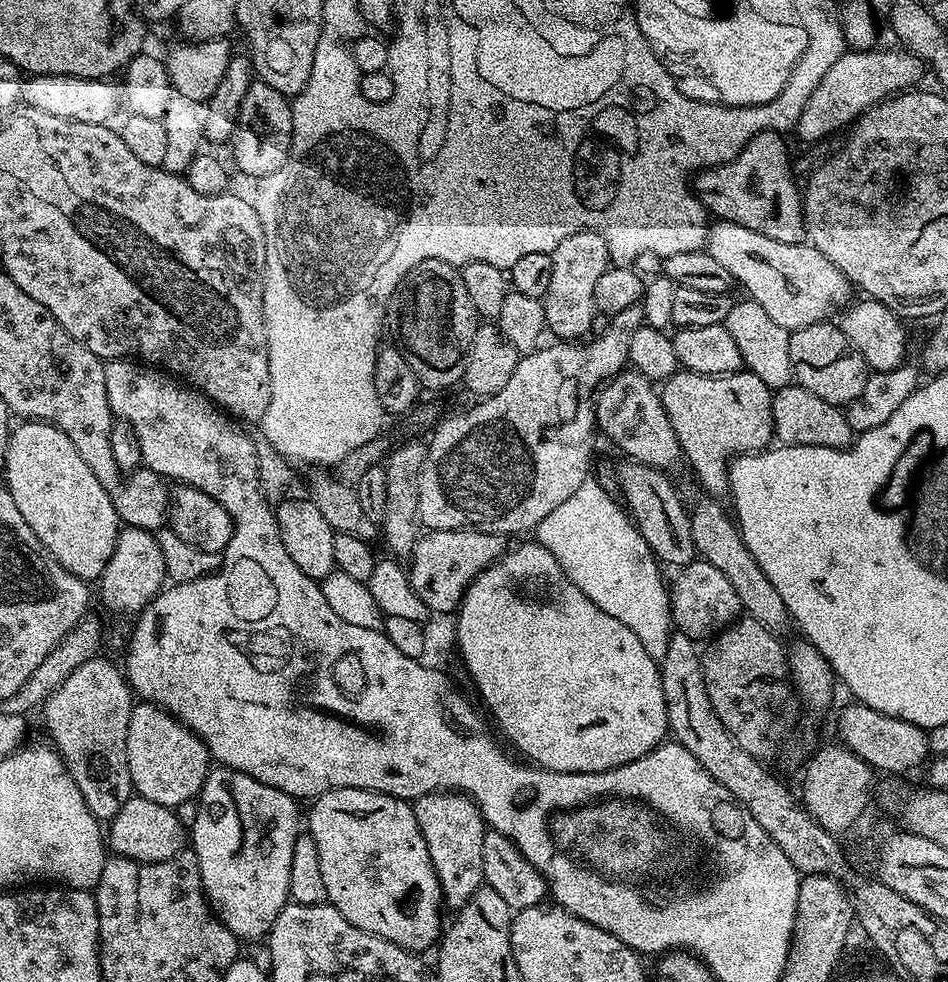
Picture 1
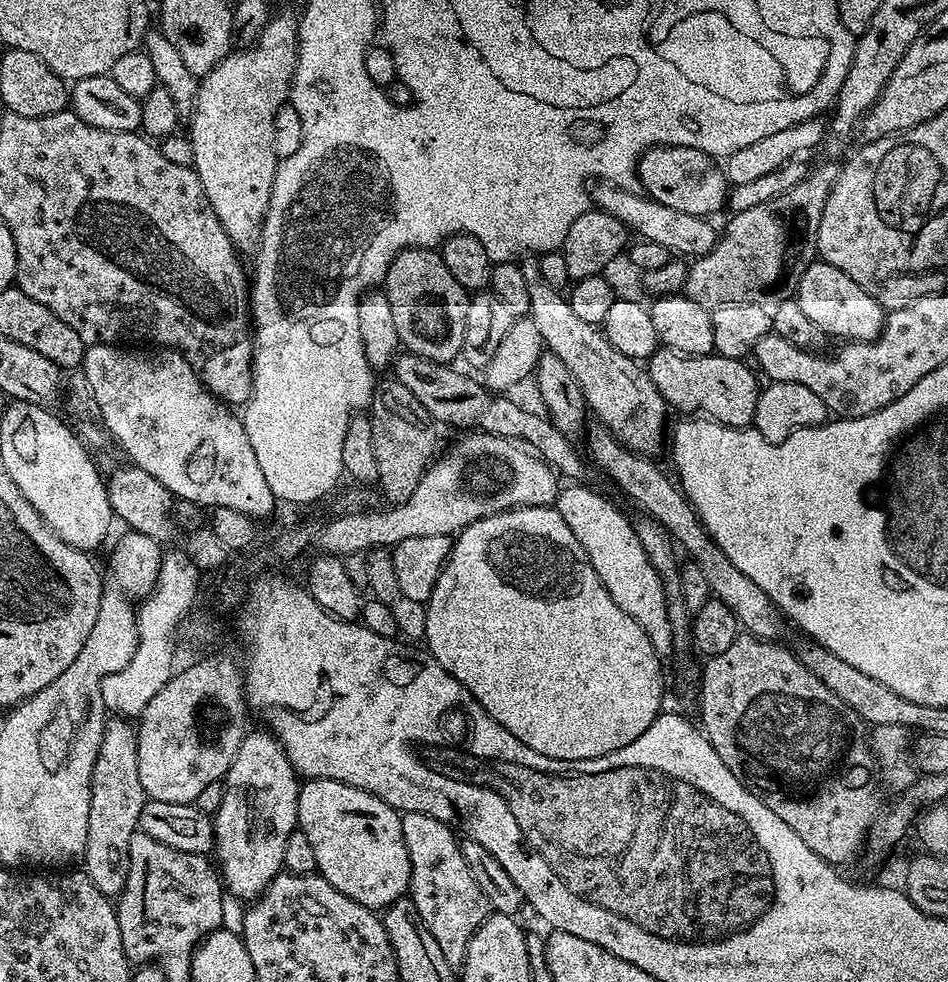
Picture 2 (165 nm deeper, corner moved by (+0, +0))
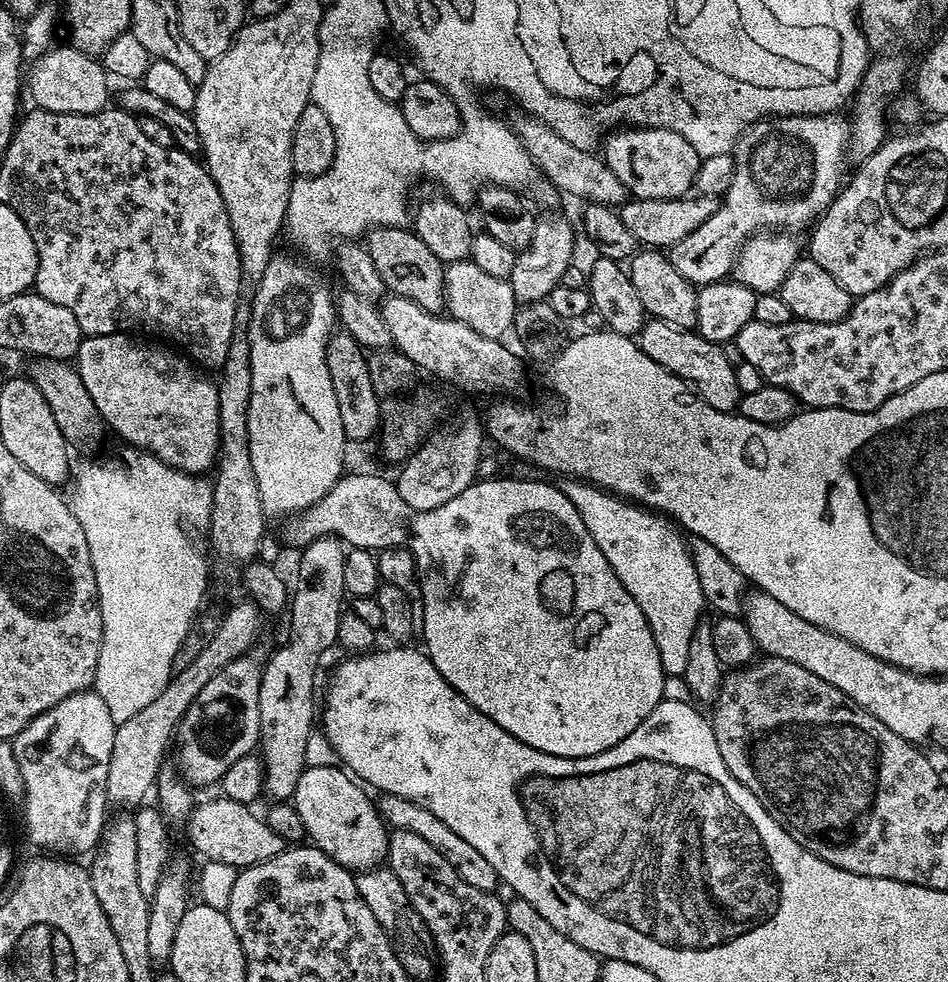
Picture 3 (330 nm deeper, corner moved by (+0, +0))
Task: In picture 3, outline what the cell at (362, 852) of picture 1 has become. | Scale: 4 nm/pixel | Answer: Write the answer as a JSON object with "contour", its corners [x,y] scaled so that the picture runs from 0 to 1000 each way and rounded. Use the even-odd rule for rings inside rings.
{"contour":[[[333,778],[330,780],[322,781],[321,786],[314,792],[314,800],[310,804],[310,809],[306,813],[306,818],[314,825],[314,830],[319,833],[319,841],[323,848],[324,854],[328,856],[330,860],[334,864],[339,864],[342,869],[349,874],[354,880],[360,880],[361,883],[368,886],[383,886],[385,884],[398,883],[408,873],[409,871],[409,853],[411,850],[410,844],[407,842],[405,834],[401,832],[400,822],[387,811],[389,808],[385,805],[383,801],[362,781],[353,780],[354,782],[349,782],[346,778]]]}

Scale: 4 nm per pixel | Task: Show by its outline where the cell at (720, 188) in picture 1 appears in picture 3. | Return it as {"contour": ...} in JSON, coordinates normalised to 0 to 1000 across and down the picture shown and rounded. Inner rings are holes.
{"contour":[[[662,128],[640,135],[635,144],[636,151],[635,162],[639,169],[648,173],[648,181],[652,181],[670,203],[715,202],[731,195],[741,161],[736,153],[711,132]]]}

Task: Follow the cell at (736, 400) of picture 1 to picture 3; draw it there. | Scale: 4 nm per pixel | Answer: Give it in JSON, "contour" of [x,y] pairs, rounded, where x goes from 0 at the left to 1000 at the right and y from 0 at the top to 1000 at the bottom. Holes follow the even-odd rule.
{"contour":[[[687,324],[680,325],[673,339],[673,349],[682,363],[690,365],[694,373],[718,383],[738,406],[744,407],[753,418],[772,420],[781,410],[783,394],[768,363],[761,351],[741,344],[737,338],[725,334],[712,334],[707,328]]]}

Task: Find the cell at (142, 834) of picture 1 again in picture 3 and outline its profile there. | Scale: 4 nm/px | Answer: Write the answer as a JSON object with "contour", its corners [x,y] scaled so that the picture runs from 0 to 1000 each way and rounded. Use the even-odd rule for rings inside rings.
{"contour":[[[235,809],[229,812],[229,815],[219,815],[216,819],[208,818],[196,836],[198,855],[205,867],[215,871],[216,877],[234,878],[252,886],[281,878],[300,868],[300,854],[289,849],[289,845],[285,845],[283,838],[273,830],[269,831],[263,820],[247,817]]]}

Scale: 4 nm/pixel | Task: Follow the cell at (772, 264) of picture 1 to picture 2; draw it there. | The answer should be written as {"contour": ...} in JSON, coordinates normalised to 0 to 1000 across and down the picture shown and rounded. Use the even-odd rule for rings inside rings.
{"contour":[[[633,185],[623,192],[622,204],[632,215],[652,222],[652,226],[659,228],[674,243],[694,246],[694,251],[703,251],[706,259],[717,263],[743,261],[757,243],[757,232],[750,228],[750,223],[724,218],[724,214],[707,214],[707,210],[698,210],[698,206],[687,204],[681,198],[671,193]]]}

